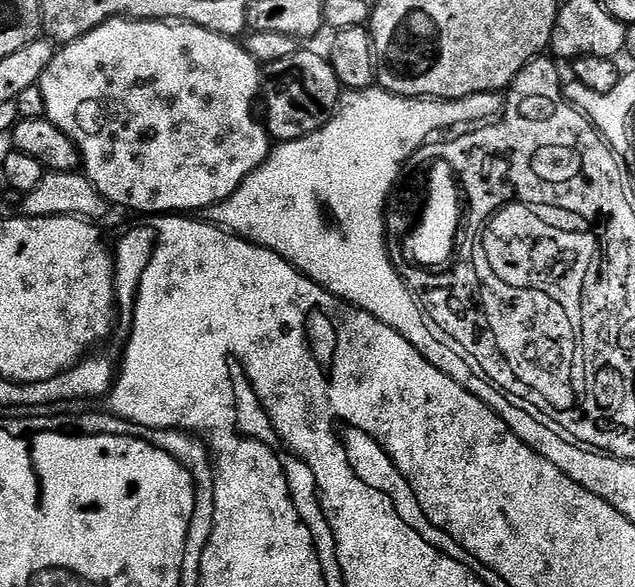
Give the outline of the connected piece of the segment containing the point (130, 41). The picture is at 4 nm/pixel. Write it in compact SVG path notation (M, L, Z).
M117 18L108 20L102 26L98 26L94 30L90 30L90 34L86 34L82 38L78 38L74 42L63 45L53 55L50 66L46 66L46 74L42 74L39 82L42 98L45 99L45 117L51 124L58 126L58 130L62 130L62 134L66 134L76 143L76 148L80 151L80 159L83 167L92 168L90 171L90 179L93 188L103 198L107 200L109 205L120 208L129 208L132 212L148 212L147 214L200 214L200 211L210 210L215 204L223 204L226 198L230 198L230 194L234 194L234 190L238 190L238 186L242 186L242 182L253 172L258 170L258 166L262 166L262 162L268 157L270 151L270 137L268 129L263 123L256 121L256 116L252 113L252 107L258 104L258 97L262 92L262 72L261 65L257 64L256 59L249 54L243 43L239 39L223 36L222 34L214 34L210 30L206 30L202 26L194 26L193 24L185 24L183 22L165 22L163 20L129 20L127 18Z

